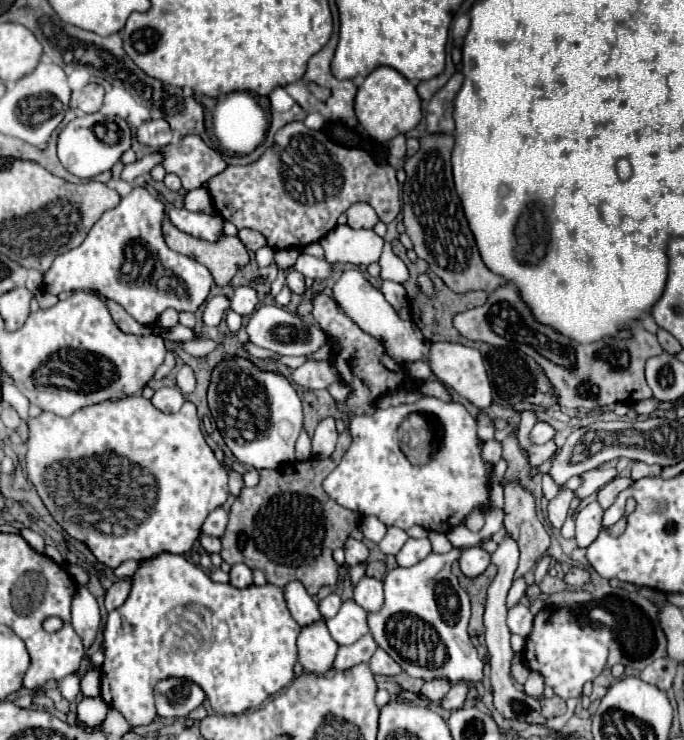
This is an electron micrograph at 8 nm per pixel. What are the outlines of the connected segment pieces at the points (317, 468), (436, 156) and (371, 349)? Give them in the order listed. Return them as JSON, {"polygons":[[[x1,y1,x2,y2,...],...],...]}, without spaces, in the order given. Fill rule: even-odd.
{"polygons":[[[335,459,299,461,281,469,263,469,255,487,243,487,229,511,229,523,221,539,221,557,229,565,245,563,265,573,273,585,299,581,315,597,323,587,337,583,333,551,343,547,349,533,359,527,361,515,341,507,323,491,323,479,337,467]],[[429,135,421,141,421,149,405,161,407,181,403,185,403,223,407,235,413,241,413,249,419,259,425,259,431,271,445,281,445,285,455,293,467,291,487,291,493,293,497,287,505,285,507,279,495,275,481,261,475,237,467,225,461,201,453,187,451,175,451,135]],[[317,295,313,301,313,317,315,321,321,325,321,329,327,333,327,337,337,337,343,345,343,349,333,357,333,363,337,367,337,371,341,373,343,381,353,389,351,397,347,403,339,403,339,409,343,409,349,415,359,415,359,413,373,413,375,409,371,407,373,401,377,397,381,397,387,391,397,389,399,385,403,385,407,381,405,369,401,365,397,365,387,353,385,347,381,345,381,341,373,339,371,335,363,333,353,319,349,319,347,315,339,313,337,305,325,295]]]}

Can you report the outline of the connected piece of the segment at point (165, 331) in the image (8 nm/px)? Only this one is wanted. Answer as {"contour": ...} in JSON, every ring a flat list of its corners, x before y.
{"contour":[[183,325,163,328,161,329,160,336,165,337,165,339,169,339,169,341,177,341,177,339,183,339,183,341,187,341,187,339,195,339,193,331,191,331,191,329,187,329,187,327,183,327]]}

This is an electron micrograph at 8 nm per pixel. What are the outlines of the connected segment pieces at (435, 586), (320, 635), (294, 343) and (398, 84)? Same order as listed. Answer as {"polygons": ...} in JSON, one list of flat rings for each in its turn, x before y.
{"polygons":[[[453,549,445,555,429,553,423,561,413,567,397,567,389,571,383,579,385,585,385,605,381,611,369,615,369,629,381,649,385,649,411,677,429,679,447,679,449,683,481,683,485,661,479,657,477,647,473,645,467,623,471,617,469,595,459,587,457,577,451,573,451,563,459,557,459,549]],[[317,621,301,629,301,635,297,637,297,649,299,649,299,663,305,667,305,671,325,675,333,669,339,645,329,635,325,621]],[[261,305,249,317,247,333,249,333,251,343,255,343,257,347,263,347,263,349,271,349,279,355,311,355,325,341,323,331,319,327,307,325,299,315,293,315,287,309,277,307,277,305]],[[377,67,371,71,355,95,355,115,359,125,379,143,393,139,399,133,415,129,421,121,421,99,415,91,415,85,401,77,391,67]]]}

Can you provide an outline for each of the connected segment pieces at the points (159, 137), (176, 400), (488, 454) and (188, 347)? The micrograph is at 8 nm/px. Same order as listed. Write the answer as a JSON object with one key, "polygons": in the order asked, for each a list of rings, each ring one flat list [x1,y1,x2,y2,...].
{"polygons":[[[151,119,139,125,137,129,137,141,151,147,159,149,171,143,171,129,165,119]],[[161,387,159,391,155,391,151,403,163,413,177,413,185,399,177,387]],[[495,437,489,439,489,441,483,445,483,457,485,457,485,461,489,461,489,463,497,463,497,461,501,459,501,453,503,453,503,445,501,445,501,441,497,441]],[[209,339,181,342,180,345,186,352,196,357,205,357,219,346,217,341]]]}

